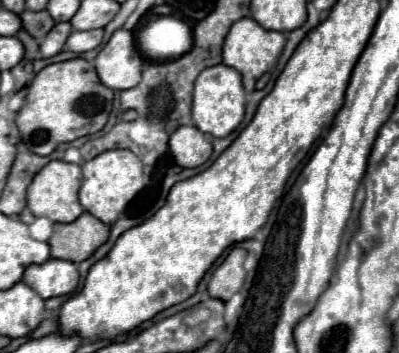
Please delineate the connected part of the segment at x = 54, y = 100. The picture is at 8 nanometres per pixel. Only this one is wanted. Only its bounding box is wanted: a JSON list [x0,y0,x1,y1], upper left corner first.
[16,58,114,156]

